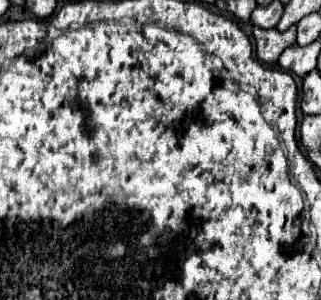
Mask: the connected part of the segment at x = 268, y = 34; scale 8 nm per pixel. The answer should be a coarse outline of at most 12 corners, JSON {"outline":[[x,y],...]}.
{"outline":[[297,25],[287,31],[255,27],[257,57],[277,63],[295,43]]}

